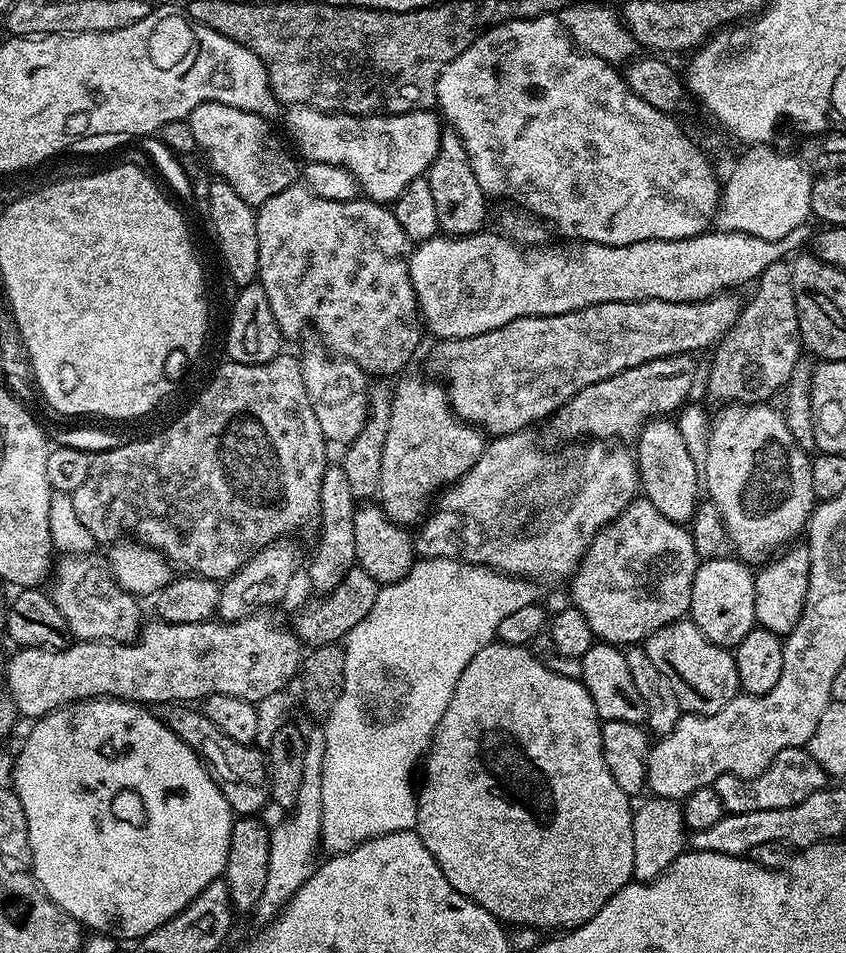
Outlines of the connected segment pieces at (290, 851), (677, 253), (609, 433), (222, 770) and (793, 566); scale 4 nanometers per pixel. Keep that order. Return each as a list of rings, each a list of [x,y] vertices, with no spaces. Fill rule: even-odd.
[[[316,730],[313,736],[307,737],[304,746],[304,765],[302,766],[302,787],[298,790],[296,805],[287,813],[288,816],[281,822],[277,828],[271,829],[270,838],[270,870],[266,870],[266,886],[262,890],[262,898],[258,898],[254,909],[254,916],[264,920],[260,922],[271,922],[280,914],[280,909],[288,904],[288,900],[296,891],[302,887],[312,877],[318,864],[316,860],[316,851],[321,851],[320,831],[322,830],[322,758],[326,750],[326,738],[323,731]]]
[[[481,230],[473,232],[470,236],[453,238],[447,234],[437,234],[432,240],[417,243],[411,249],[408,257],[408,273],[410,282],[414,286],[416,307],[423,327],[428,328],[440,340],[457,340],[470,338],[478,334],[486,334],[490,330],[498,330],[518,318],[527,316],[553,316],[567,312],[581,312],[586,306],[594,306],[602,302],[630,302],[631,300],[665,300],[666,302],[694,302],[695,300],[708,300],[712,296],[719,296],[729,290],[740,290],[743,284],[751,285],[759,280],[762,270],[774,263],[772,259],[772,245],[762,238],[747,236],[746,233],[709,230],[698,236],[691,236],[685,240],[647,240],[634,242],[630,246],[610,246],[609,244],[585,244],[583,242],[568,242],[565,248],[546,248],[547,246],[521,246],[516,241],[499,231],[487,232]]]
[[[681,354],[678,356],[669,356],[663,360],[651,360],[650,362],[646,362],[642,366],[638,366],[637,368],[627,368],[626,370],[622,370],[618,374],[614,374],[610,378],[606,378],[602,382],[594,382],[594,386],[586,386],[582,390],[578,392],[578,394],[574,394],[571,398],[566,401],[566,403],[561,406],[557,412],[553,412],[550,417],[550,425],[552,424],[552,432],[556,436],[561,436],[564,440],[576,440],[579,436],[592,436],[588,438],[599,438],[604,442],[632,442],[635,441],[636,437],[639,436],[641,428],[644,427],[645,423],[653,418],[664,418],[669,414],[679,413],[680,409],[685,407],[688,395],[692,392],[692,383],[696,380],[696,364],[691,355]]]
[[[172,706],[167,709],[166,723],[175,736],[182,738],[186,746],[196,751],[196,755],[204,761],[207,769],[212,774],[213,780],[219,783],[226,802],[233,813],[241,816],[254,816],[263,813],[264,803],[270,800],[268,787],[268,765],[263,751],[259,747],[234,742],[234,738],[226,738],[210,718],[204,716],[203,711],[196,712],[192,706]]]
[[[796,542],[772,557],[755,573],[754,614],[759,627],[770,630],[781,638],[790,634],[802,618],[806,594],[810,586],[810,550],[807,543]]]

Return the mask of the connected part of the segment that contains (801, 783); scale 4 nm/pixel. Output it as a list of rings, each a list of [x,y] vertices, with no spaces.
[[[801,746],[787,748],[779,752],[770,762],[770,766],[766,766],[766,770],[762,770],[762,774],[757,776],[722,774],[710,787],[718,794],[725,813],[749,812],[750,810],[782,810],[786,806],[798,806],[798,802],[806,802],[806,798],[810,798],[810,794],[825,788],[829,780],[828,773],[824,771],[822,766],[818,766],[818,762],[814,762],[814,758],[808,753],[807,747]]]

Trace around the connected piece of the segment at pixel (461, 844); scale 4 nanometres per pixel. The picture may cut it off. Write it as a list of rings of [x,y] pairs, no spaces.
[[[493,642],[486,645],[482,650],[478,650],[478,654],[474,654],[474,658],[470,658],[470,666],[466,666],[462,678],[458,678],[458,686],[450,698],[450,706],[446,706],[446,714],[442,714],[442,722],[438,722],[436,733],[432,735],[432,742],[428,745],[426,759],[422,764],[422,772],[424,768],[424,781],[421,784],[419,781],[418,784],[416,827],[414,831],[422,838],[426,850],[430,850],[434,862],[438,862],[440,874],[446,878],[446,882],[450,882],[450,886],[454,886],[454,890],[458,890],[458,894],[470,898],[475,904],[482,906],[488,911],[490,915],[496,917],[497,920],[508,926],[519,926],[522,928],[535,928],[537,930],[543,930],[543,928],[560,928],[556,930],[571,930],[573,928],[581,928],[586,922],[590,922],[590,918],[594,918],[594,914],[598,914],[598,910],[602,910],[602,906],[606,906],[606,902],[610,902],[610,898],[614,898],[614,894],[618,894],[618,890],[622,890],[633,879],[634,822],[632,818],[634,804],[629,796],[620,789],[618,782],[614,782],[614,777],[610,775],[610,766],[606,766],[606,754],[602,754],[602,734],[600,733],[602,721],[583,683],[579,679],[571,680],[568,677],[563,677],[562,674],[556,674],[553,670],[547,669],[541,657],[536,652],[534,654],[528,651],[530,650],[527,647]]]

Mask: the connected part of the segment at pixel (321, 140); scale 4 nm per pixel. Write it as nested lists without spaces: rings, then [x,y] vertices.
[[[292,106],[284,116],[287,139],[296,143],[295,151],[305,156],[305,161],[330,163],[346,169],[359,184],[359,191],[367,199],[377,202],[395,202],[414,182],[414,178],[424,176],[435,155],[438,154],[442,120],[435,111],[417,110],[414,112],[393,112],[374,116],[347,116],[345,112],[323,112],[307,106]]]

